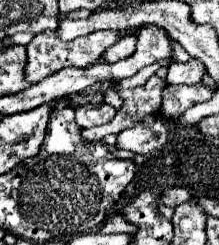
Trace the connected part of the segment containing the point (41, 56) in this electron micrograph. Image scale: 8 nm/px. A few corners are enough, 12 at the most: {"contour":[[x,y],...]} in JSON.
{"contour":[[122,31],[76,41],[40,33],[26,45],[30,83],[64,67],[88,67]]}

